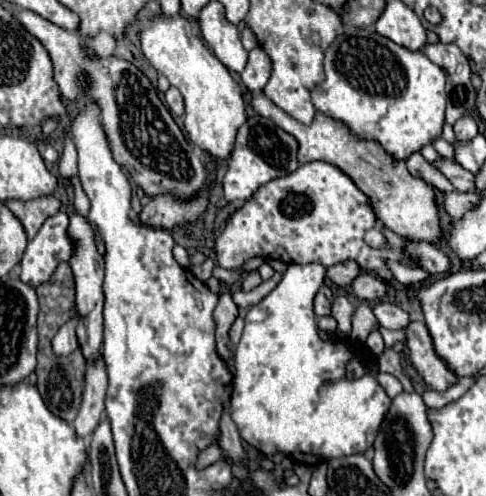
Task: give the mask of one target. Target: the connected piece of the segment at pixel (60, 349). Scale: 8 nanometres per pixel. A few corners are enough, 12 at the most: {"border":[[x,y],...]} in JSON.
{"border":[[69,320],[59,328],[51,346],[57,356],[69,356],[77,350],[75,326]]}

